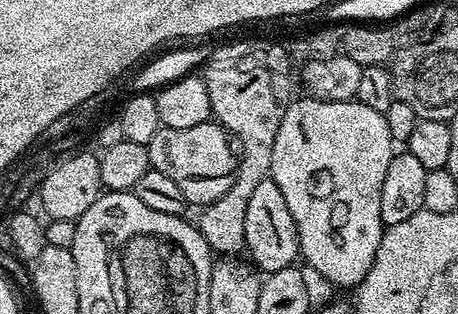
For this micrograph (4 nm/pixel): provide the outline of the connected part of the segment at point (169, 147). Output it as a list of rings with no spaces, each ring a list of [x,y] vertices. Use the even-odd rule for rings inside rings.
[[[215,121],[193,125],[190,129],[160,127],[147,143],[148,166],[158,173],[166,173],[178,189],[182,189],[189,204],[203,205],[218,201],[226,193],[236,176],[238,159],[230,153],[229,134]]]

